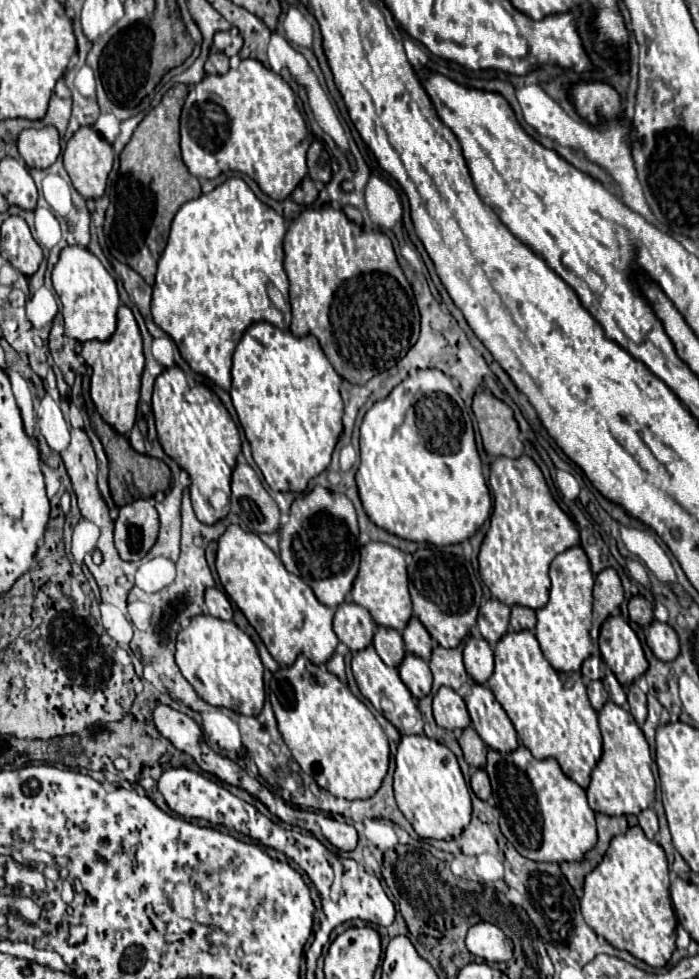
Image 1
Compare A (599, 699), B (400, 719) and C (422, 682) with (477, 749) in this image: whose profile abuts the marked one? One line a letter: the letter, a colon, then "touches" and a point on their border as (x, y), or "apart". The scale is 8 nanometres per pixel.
A: apart
B: apart
C: apart

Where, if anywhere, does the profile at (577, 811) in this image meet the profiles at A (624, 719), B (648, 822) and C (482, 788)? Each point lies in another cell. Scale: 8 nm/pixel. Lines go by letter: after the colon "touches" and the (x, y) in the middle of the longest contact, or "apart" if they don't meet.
A: touches (588, 803)
B: apart
C: touches (489, 781)

